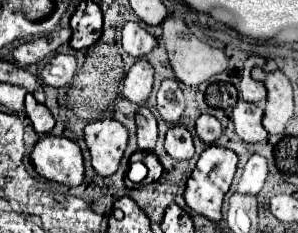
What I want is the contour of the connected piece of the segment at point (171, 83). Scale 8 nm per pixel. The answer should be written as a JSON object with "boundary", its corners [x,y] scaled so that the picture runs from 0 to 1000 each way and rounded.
{"boundary":[[[554,339],[527,391],[527,476],[554,519],[594,528],[614,494],[621,425],[601,356],[587,339]]]}

